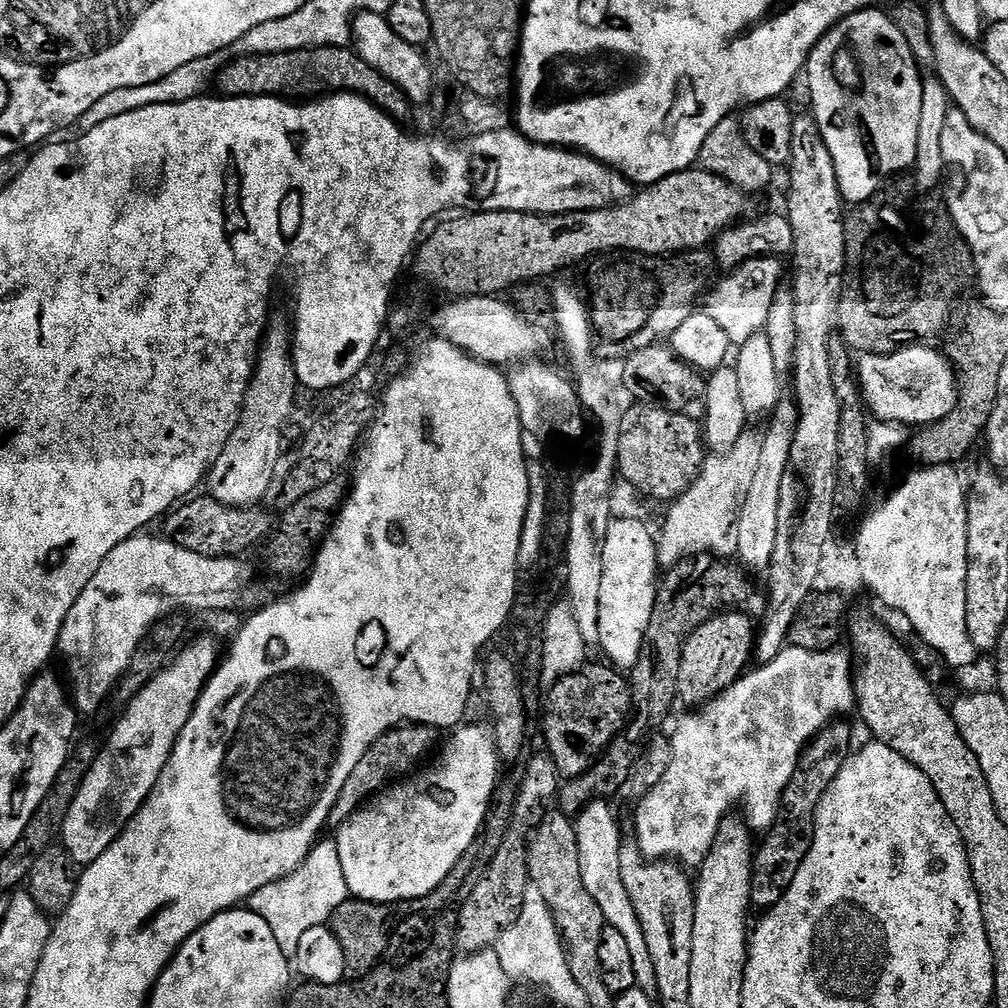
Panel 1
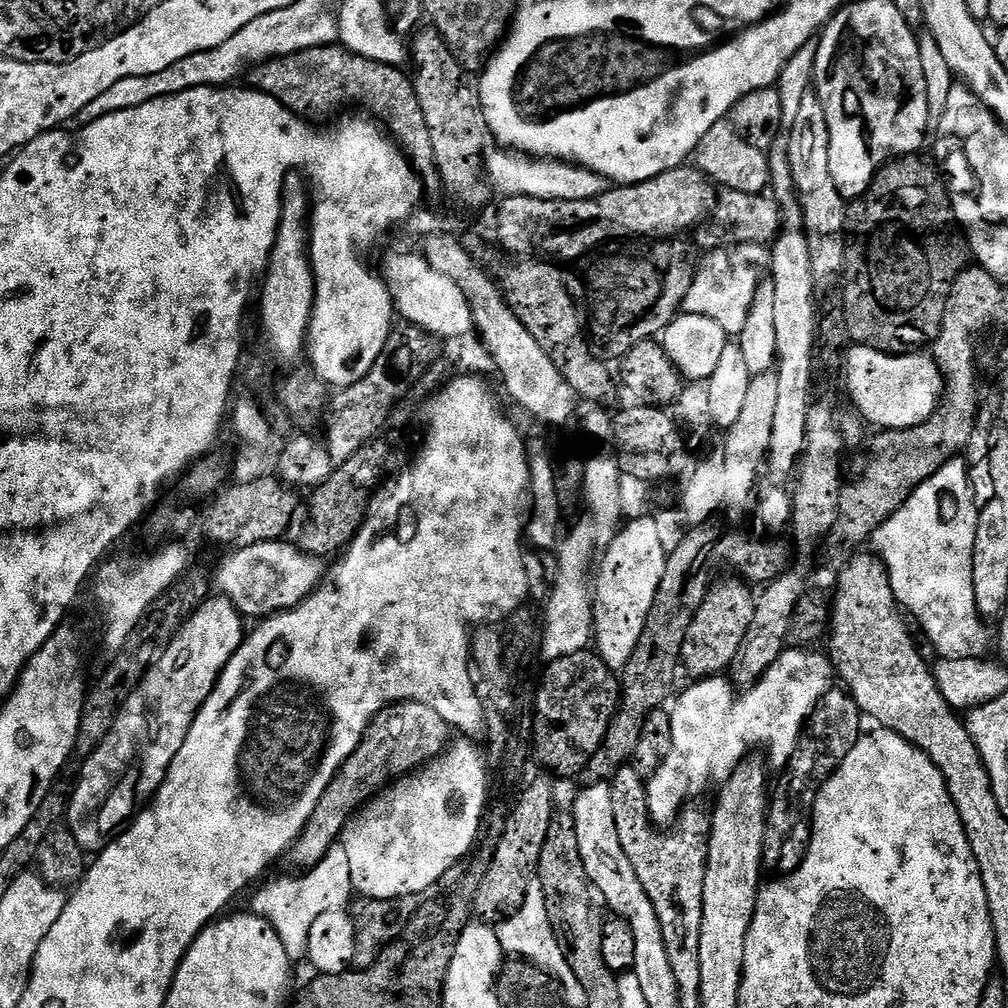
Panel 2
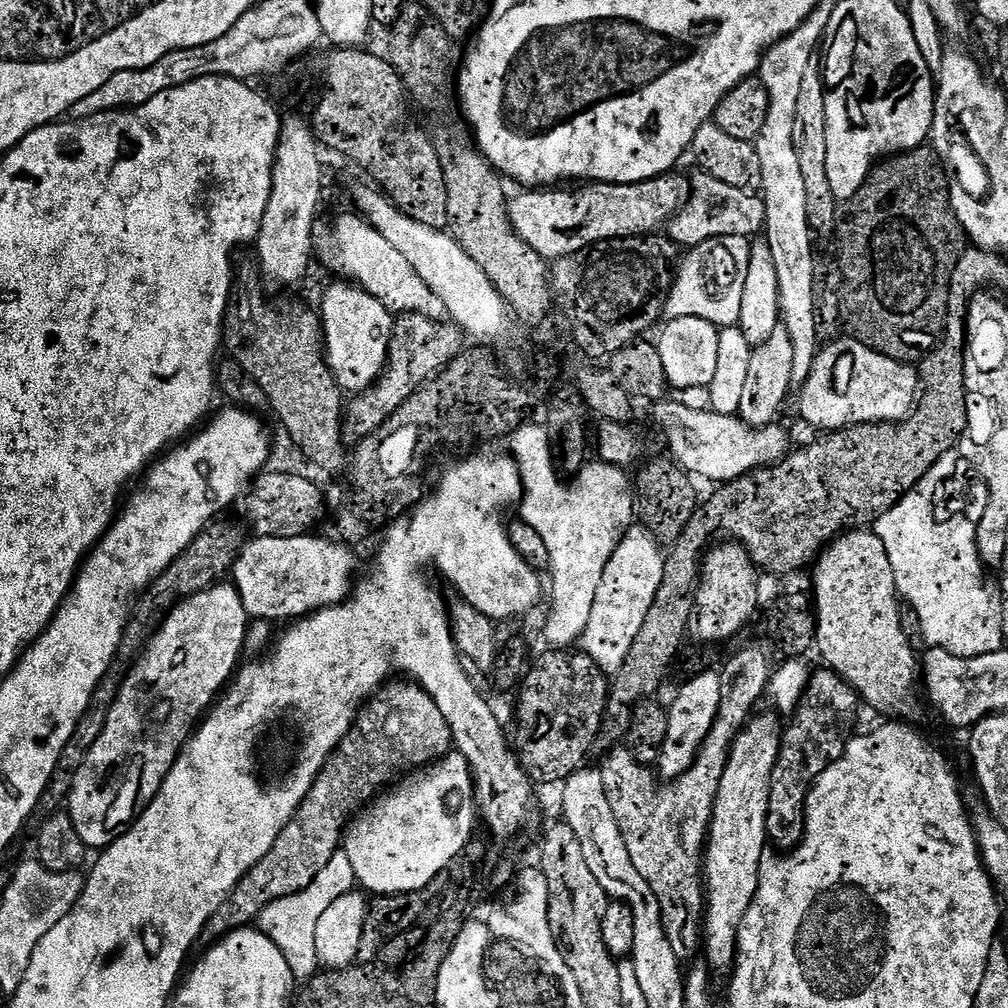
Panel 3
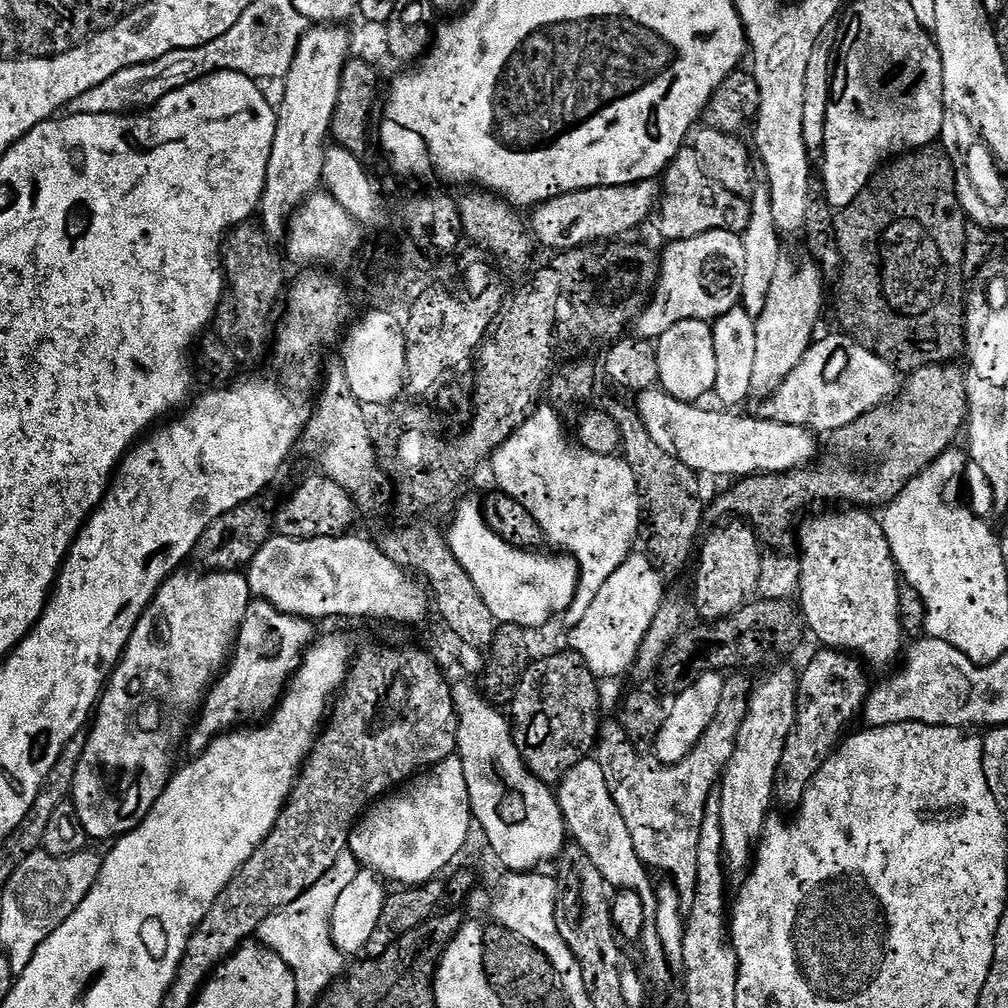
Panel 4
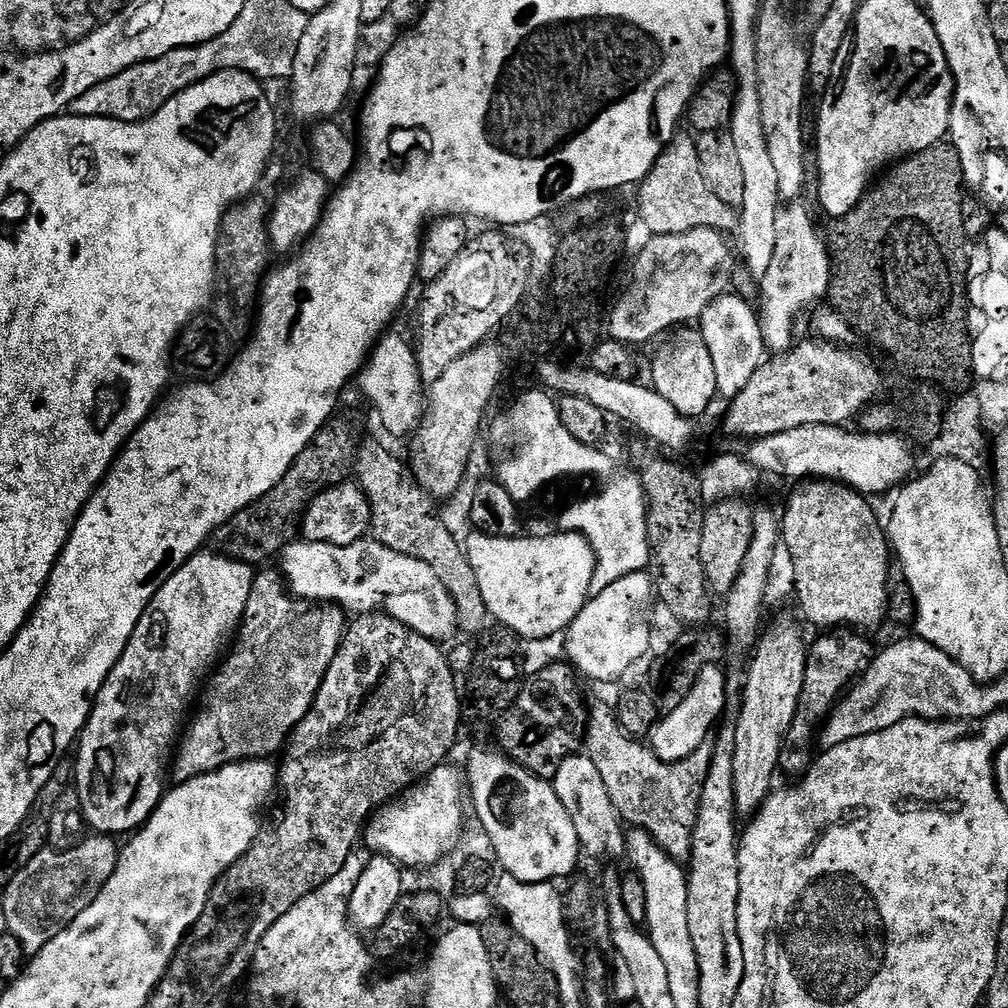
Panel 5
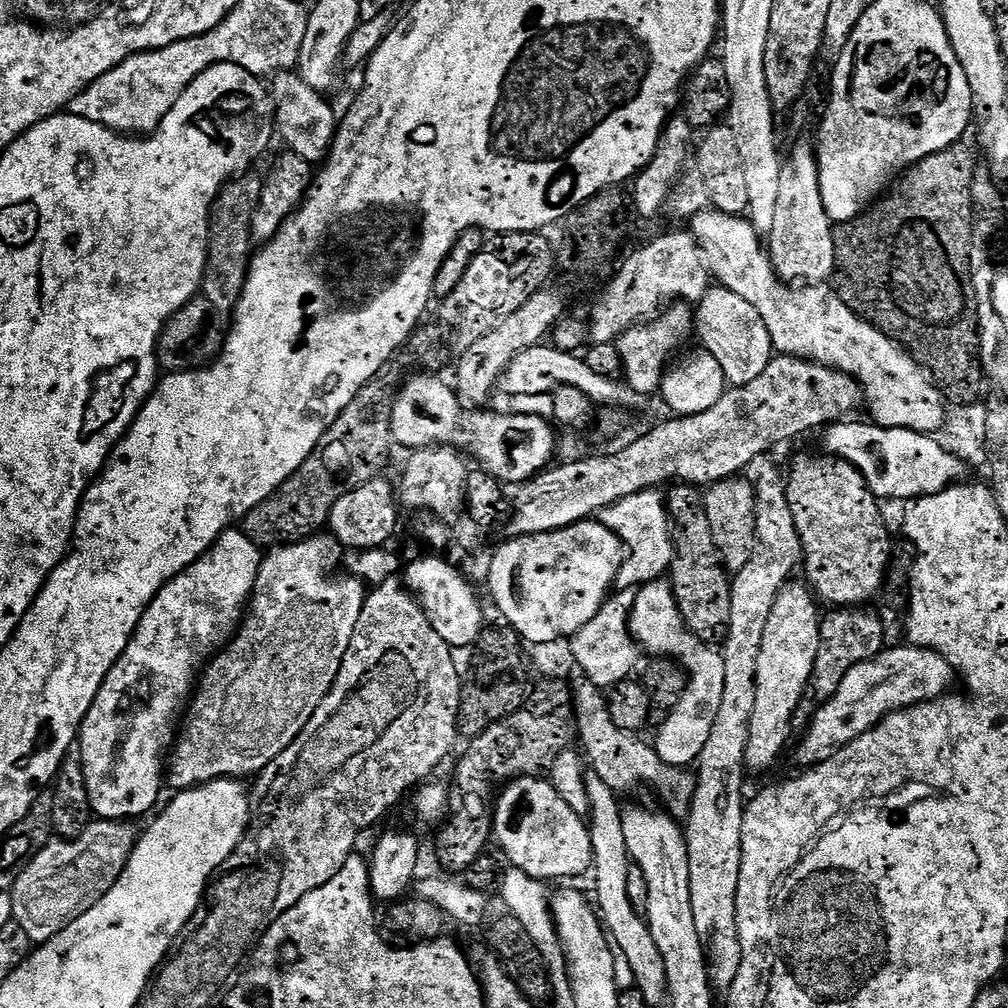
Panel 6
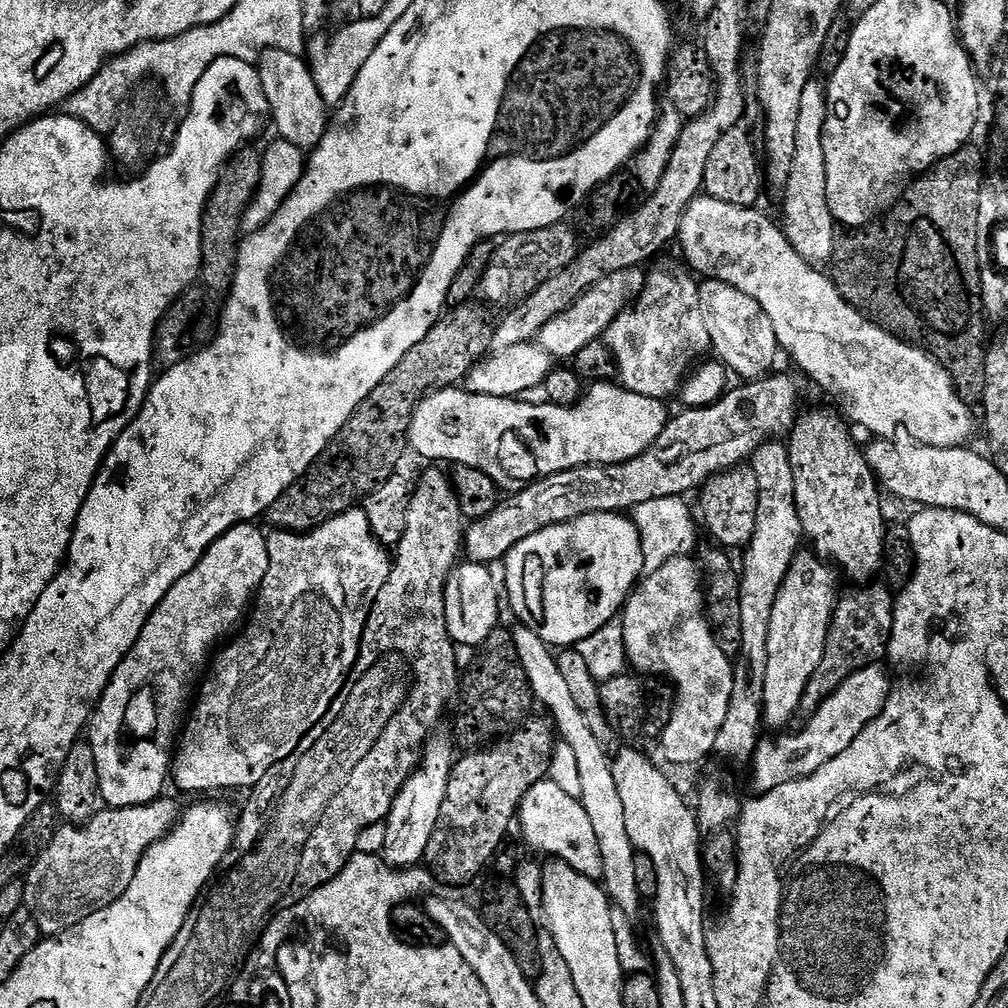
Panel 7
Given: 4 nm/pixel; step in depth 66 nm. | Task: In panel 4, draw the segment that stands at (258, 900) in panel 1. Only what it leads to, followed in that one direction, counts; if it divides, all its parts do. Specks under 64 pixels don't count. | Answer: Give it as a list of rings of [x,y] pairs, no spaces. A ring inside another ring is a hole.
[[[346,850],[338,858],[335,874],[321,880],[297,900],[290,902],[290,906],[279,908],[270,914],[270,918],[266,918],[266,922],[262,922],[258,933],[259,943],[271,952],[277,952],[282,962],[286,962],[289,972],[296,976],[296,991],[301,997],[319,997],[345,975],[346,957],[332,942],[332,915],[338,897],[342,895],[342,890],[346,890],[346,886],[350,886],[350,882],[354,882],[357,871],[354,854]]]

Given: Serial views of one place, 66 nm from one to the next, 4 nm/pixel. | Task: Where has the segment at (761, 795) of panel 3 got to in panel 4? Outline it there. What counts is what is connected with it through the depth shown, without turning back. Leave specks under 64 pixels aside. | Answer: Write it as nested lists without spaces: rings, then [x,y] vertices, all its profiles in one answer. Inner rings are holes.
[[[786,666],[773,667],[773,672],[753,687],[742,730],[738,730],[734,754],[718,785],[722,802],[722,850],[729,877],[743,877],[751,869],[760,837],[764,835],[764,825],[770,819],[768,811],[774,808],[776,771],[778,762],[782,762],[786,738],[794,726],[798,683],[797,673],[782,667]]]

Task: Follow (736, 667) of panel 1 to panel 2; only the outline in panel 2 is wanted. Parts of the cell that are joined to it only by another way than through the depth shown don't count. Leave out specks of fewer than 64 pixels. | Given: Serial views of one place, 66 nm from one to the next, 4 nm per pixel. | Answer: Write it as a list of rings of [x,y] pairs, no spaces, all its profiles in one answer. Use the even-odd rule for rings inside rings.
[[[743,579],[720,580],[711,585],[704,594],[700,609],[694,614],[690,626],[684,635],[680,662],[683,671],[688,671],[692,678],[716,678],[727,673],[732,665],[738,646],[750,630],[750,618],[754,618],[756,602],[754,592]]]

